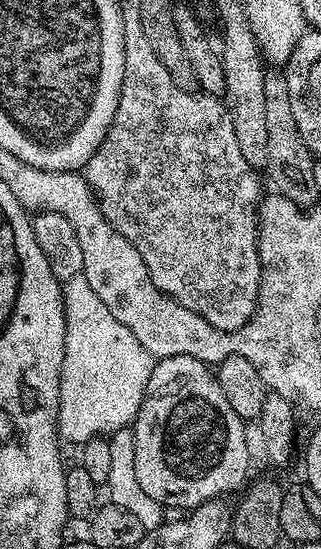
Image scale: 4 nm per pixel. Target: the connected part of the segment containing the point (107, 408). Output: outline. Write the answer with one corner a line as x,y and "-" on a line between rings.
86,276
65,281
62,304
66,308
66,337
60,370
58,435
63,441
71,440
81,446
90,439
106,438
133,425
156,360
136,342
128,326
112,318
112,310
100,302

